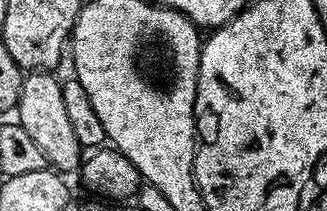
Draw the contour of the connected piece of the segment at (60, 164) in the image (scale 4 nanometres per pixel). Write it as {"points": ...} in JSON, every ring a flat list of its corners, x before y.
{"points":[[32,72,25,77,20,93,18,121,22,128,26,128,26,133,34,140,34,144,42,148,49,167,60,172,76,172,82,165,82,147,78,136,74,136,70,119,66,117,66,103,62,101,62,82,56,76,52,72]]}

